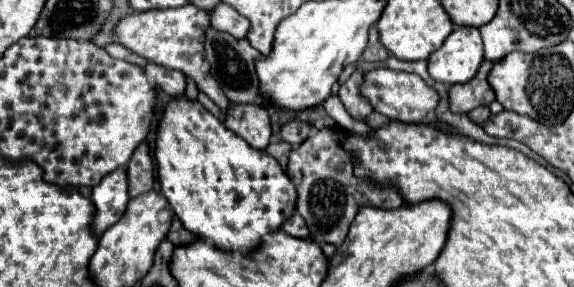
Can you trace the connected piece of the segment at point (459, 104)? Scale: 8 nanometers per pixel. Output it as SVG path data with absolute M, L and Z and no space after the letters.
M485 60L473 80L467 84L455 84L449 90L449 108L451 112L461 112L467 114L473 108L479 106L489 106L495 100L495 92L487 84L487 74L491 70L491 62Z

